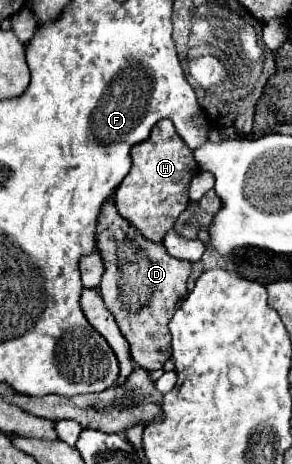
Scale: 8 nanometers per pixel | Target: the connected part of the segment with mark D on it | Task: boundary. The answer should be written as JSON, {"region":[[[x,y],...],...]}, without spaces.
{"region":[[[112,201],[102,207],[98,219],[98,249],[106,263],[100,295],[130,343],[134,363],[146,371],[162,369],[172,355],[168,323],[182,301],[182,293],[188,293],[186,281],[192,273],[190,263],[170,257],[162,243],[148,243],[148,239],[118,215]]]}

